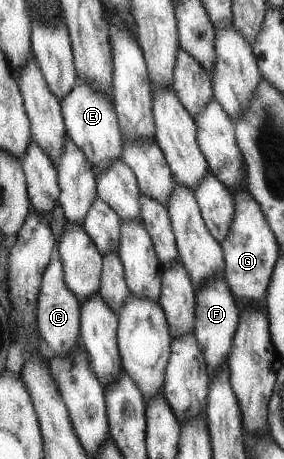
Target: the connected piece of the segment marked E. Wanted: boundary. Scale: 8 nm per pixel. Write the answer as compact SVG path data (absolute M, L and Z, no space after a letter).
M76 77L68 96L60 100L60 106L65 135L80 148L88 166L92 168L94 178L98 178L102 170L106 170L114 160L121 158L122 142L113 104L110 104L110 100L102 92L94 90L86 78Z

